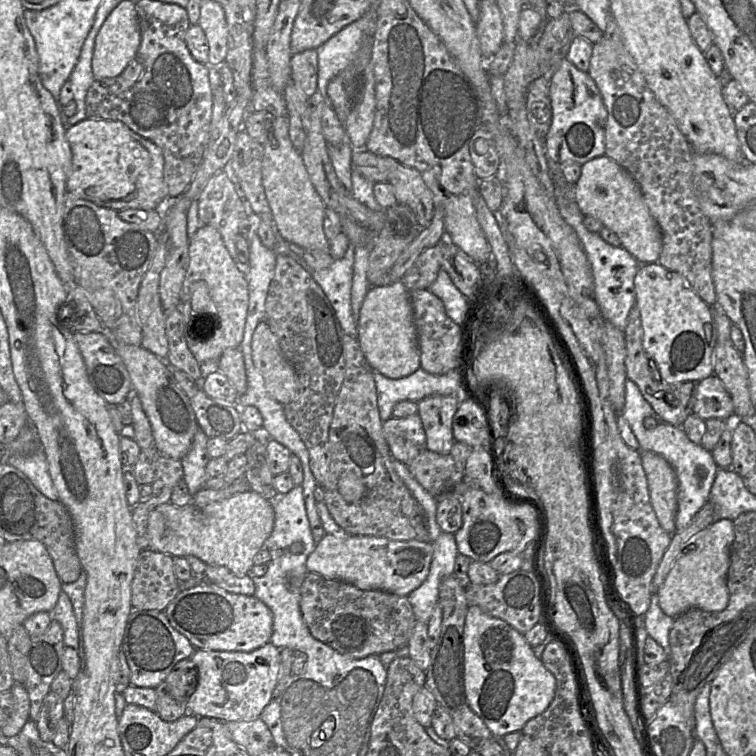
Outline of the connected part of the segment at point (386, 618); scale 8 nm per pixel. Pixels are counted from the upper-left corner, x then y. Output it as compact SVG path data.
M309 572L301 588L301 613L312 636L340 654L362 659L408 645L417 622L408 597L380 590L361 590Z

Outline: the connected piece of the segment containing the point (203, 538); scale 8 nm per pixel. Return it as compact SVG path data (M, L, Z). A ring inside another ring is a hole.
M245 491L230 498L207 505L190 504L179 507L171 502L161 504L148 516L147 536L150 549L169 554L172 557L195 556L207 565L223 566L235 576L250 575L254 557L263 548L271 535L275 522L275 512L270 500L254 491Z

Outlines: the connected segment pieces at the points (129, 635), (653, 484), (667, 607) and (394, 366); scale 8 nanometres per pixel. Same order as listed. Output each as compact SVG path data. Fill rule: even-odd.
M132 609L121 648L130 668L130 685L153 688L165 681L175 664L191 657L195 648L169 623L164 611Z
M641 452L650 503L662 529L672 535L675 531L677 512L677 479L671 465L659 454Z
M728 519L713 522L688 540L657 592L658 604L667 616L677 618L689 609L720 612L727 607L727 573L733 540L733 522Z
M402 280L370 287L361 307L357 339L371 368L386 377L406 377L421 368L410 290Z

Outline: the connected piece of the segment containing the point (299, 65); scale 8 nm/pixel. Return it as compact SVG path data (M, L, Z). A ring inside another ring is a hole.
M309 49L292 55L291 81L293 81L307 97L315 94L318 88L317 49Z

